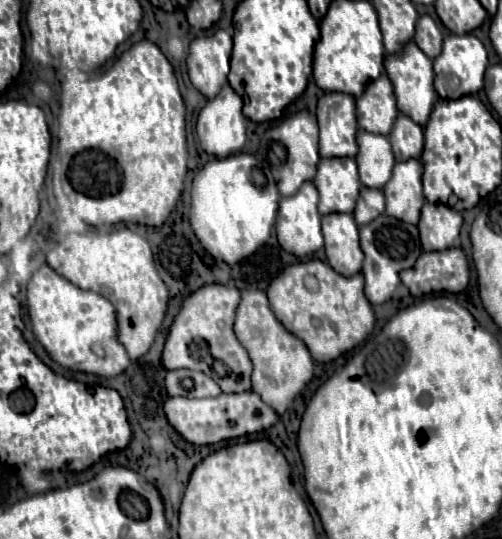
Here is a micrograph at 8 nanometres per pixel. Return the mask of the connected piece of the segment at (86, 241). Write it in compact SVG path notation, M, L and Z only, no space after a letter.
M129 228L107 234L73 232L47 254L47 264L59 276L65 276L83 290L93 290L105 296L115 306L117 340L121 340L133 362L151 348L167 310L167 288L157 274L151 246L143 236Z

